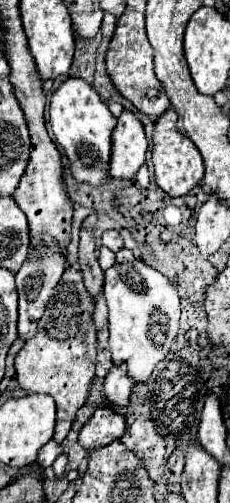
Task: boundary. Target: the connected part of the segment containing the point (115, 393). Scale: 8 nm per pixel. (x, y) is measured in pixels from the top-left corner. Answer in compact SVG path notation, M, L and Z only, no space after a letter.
M124 364L112 366L108 376L104 378L104 394L114 408L124 408L130 404L132 386L134 382L128 378Z

